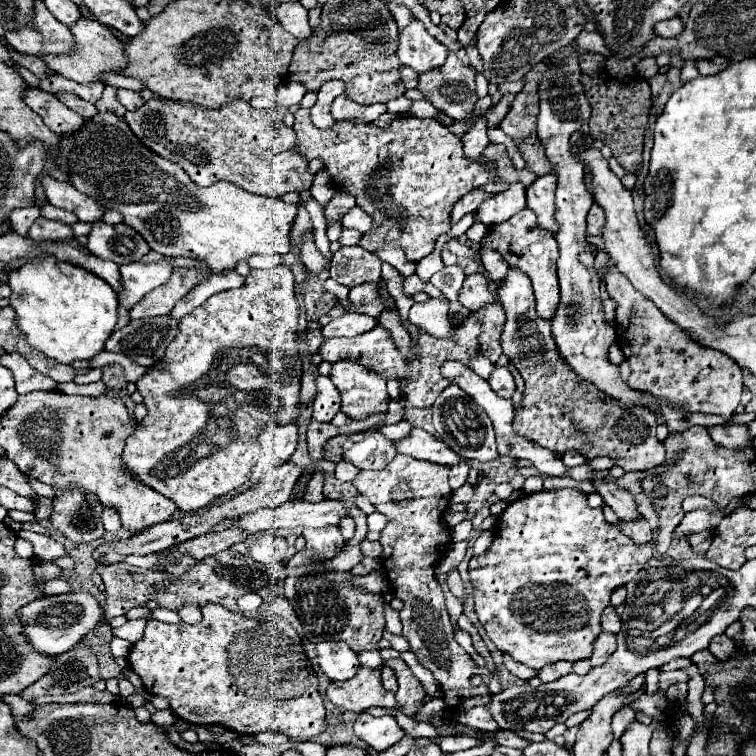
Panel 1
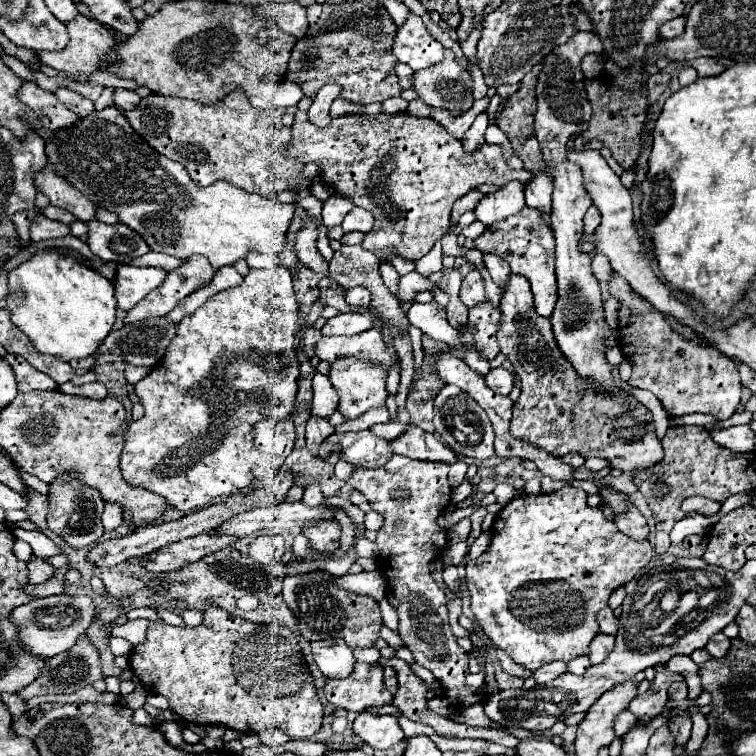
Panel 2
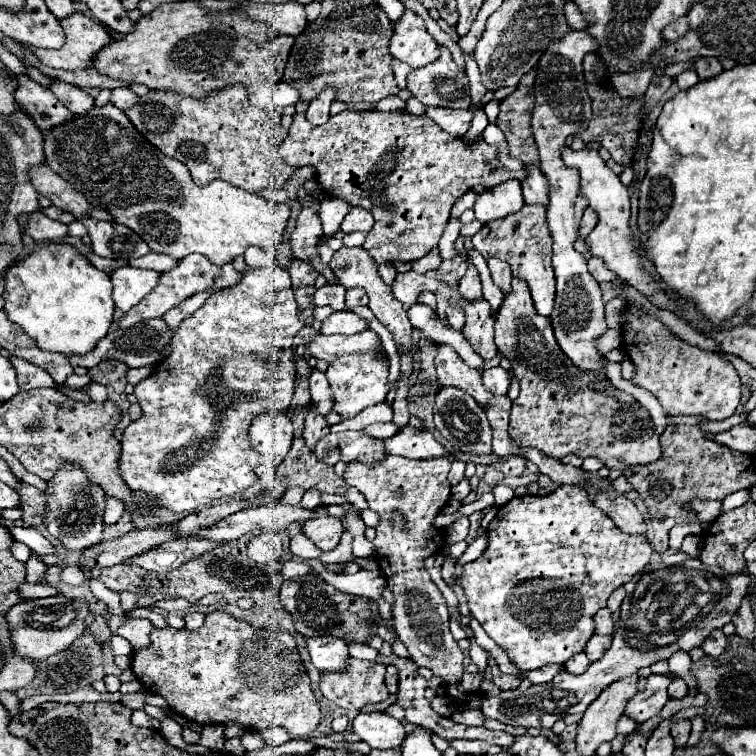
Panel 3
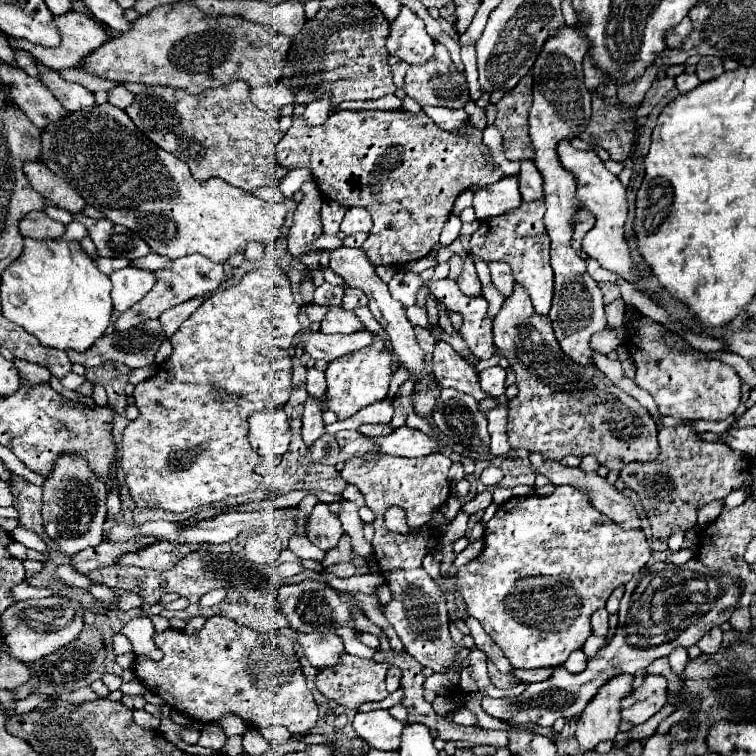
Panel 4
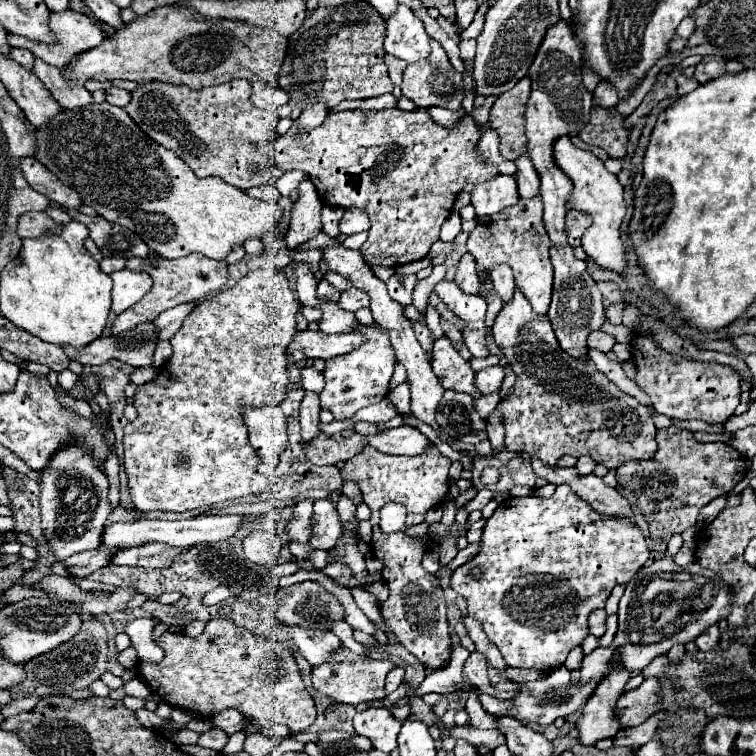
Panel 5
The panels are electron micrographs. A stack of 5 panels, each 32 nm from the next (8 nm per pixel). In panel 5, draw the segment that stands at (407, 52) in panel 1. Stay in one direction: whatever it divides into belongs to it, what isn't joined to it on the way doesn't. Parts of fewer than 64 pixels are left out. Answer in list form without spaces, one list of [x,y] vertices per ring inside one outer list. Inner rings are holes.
[[[400,4],[394,16],[386,18],[386,24],[388,32],[384,48],[388,54],[402,58],[408,64],[426,60],[430,56],[430,36],[426,34],[422,20],[416,18],[408,6]]]

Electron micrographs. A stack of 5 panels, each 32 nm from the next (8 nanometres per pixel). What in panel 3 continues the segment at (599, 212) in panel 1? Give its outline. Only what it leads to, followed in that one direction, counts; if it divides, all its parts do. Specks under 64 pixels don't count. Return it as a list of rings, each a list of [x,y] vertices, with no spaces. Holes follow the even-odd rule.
[[[588,208],[588,210],[584,212],[584,216],[582,216],[582,224],[580,224],[580,236],[578,236],[578,240],[580,240],[580,238],[586,240],[586,236],[594,230],[596,224],[598,224],[598,214],[596,214],[592,208]]]

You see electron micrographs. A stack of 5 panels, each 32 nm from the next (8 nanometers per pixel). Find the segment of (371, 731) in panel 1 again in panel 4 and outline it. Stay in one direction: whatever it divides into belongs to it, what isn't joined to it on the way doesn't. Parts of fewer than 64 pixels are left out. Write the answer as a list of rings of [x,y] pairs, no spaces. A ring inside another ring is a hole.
[[[388,710],[358,712],[352,722],[356,734],[376,750],[398,750],[404,724],[388,714]]]

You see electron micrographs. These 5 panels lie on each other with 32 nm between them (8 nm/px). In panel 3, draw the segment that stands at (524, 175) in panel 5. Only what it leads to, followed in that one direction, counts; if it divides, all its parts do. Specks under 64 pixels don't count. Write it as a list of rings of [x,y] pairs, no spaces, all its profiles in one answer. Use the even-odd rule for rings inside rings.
[[[526,168],[528,176],[522,182],[526,204],[548,206],[548,178],[538,168]]]

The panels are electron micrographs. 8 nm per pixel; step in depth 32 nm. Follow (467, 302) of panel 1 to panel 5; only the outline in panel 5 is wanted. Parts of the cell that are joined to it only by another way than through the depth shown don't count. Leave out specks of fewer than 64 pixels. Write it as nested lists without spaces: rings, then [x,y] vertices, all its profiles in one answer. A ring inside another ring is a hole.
[[[470,254],[462,256],[454,280],[460,286],[460,290],[466,292],[466,294],[478,294],[480,292],[482,282],[480,282],[480,278],[476,274],[476,262],[474,262],[474,258]]]

